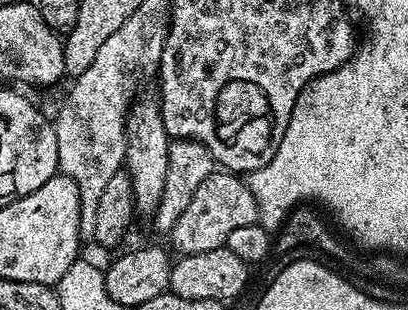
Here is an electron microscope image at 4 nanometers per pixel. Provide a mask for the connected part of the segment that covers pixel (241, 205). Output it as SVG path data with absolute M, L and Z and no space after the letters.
M214 170L210 176L203 178L199 190L195 190L191 197L187 210L179 214L179 222L175 222L171 239L181 256L203 254L207 250L225 247L227 237L234 230L256 223L258 223L257 203L248 183L240 175L228 170Z

